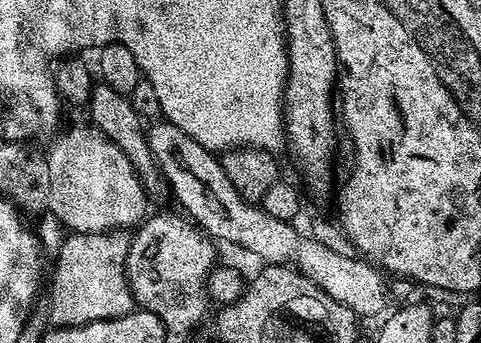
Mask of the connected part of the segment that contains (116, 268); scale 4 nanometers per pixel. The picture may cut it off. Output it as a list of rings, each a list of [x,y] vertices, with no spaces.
[[[123,231],[71,233],[59,249],[51,285],[50,324],[80,327],[93,321],[115,319],[134,310],[135,302],[127,283],[127,255],[130,238]]]

